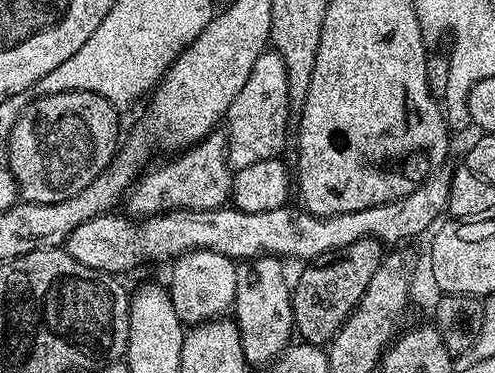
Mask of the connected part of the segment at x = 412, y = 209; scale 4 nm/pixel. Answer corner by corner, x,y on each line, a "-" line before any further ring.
443,164
431,172
415,190
408,192
408,196
331,218
317,218
309,212
293,214
289,205
272,212
244,212
229,205
219,206
217,210
167,210
165,214
151,214
138,221
111,212
92,220
84,220
80,228
68,235
64,248
72,260
80,260
80,264
85,264
87,268
96,268
115,276
122,276
125,270
130,270
141,262
162,262
166,257
169,259
197,249
220,252
235,260
263,256
283,260
313,260
333,250
348,248
348,244
356,244
356,240
365,238
375,238
377,242
389,244
420,237
447,213
453,175
454,166

